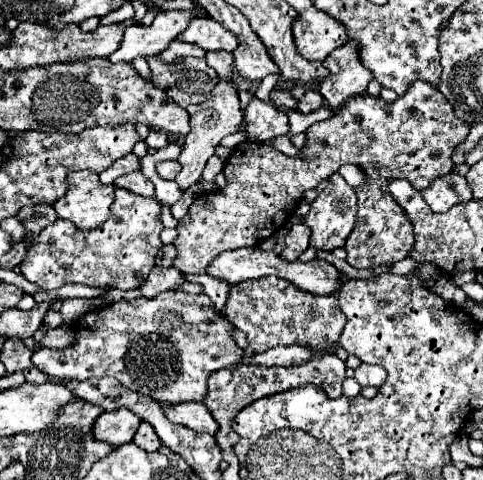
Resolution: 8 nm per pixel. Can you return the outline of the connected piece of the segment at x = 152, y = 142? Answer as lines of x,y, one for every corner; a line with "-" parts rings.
150,131
150,135
146,137
146,143
148,143
148,147
162,149
168,145
168,135
164,131

